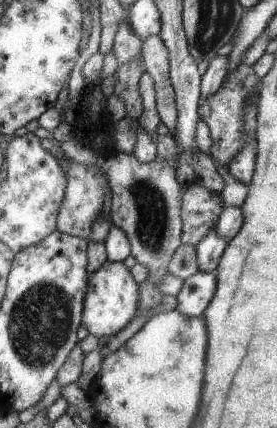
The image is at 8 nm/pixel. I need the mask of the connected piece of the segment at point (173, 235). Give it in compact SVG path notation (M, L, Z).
M77 135L70 136L66 142L61 142L60 150L68 161L78 164L94 164L98 166L106 180L111 192L110 221L120 227L128 238L130 254L137 263L146 266L148 276L144 282L138 284L138 308L134 317L145 316L152 318L156 314L168 312L176 306L174 296L160 294L156 284L168 271L166 266L174 250L180 246L181 235L181 193L183 186L176 180L175 166L170 166L164 158L156 156L152 162L138 163L133 154L111 149L103 154L93 153L87 143Z

